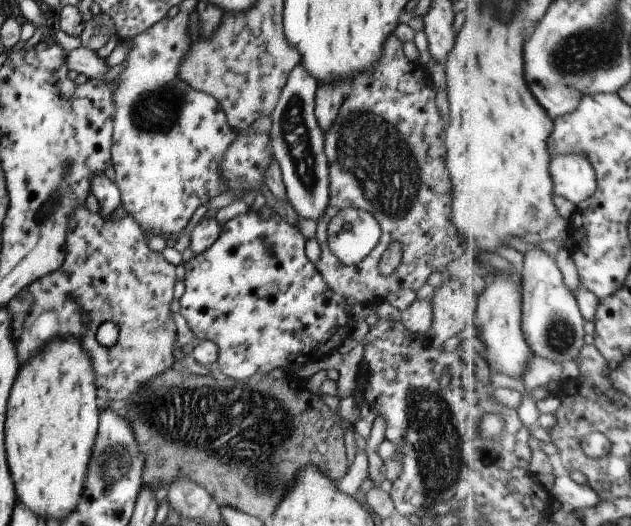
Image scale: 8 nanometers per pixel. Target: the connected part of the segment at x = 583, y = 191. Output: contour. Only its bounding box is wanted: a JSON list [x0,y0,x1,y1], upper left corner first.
[552,155,599,205]

